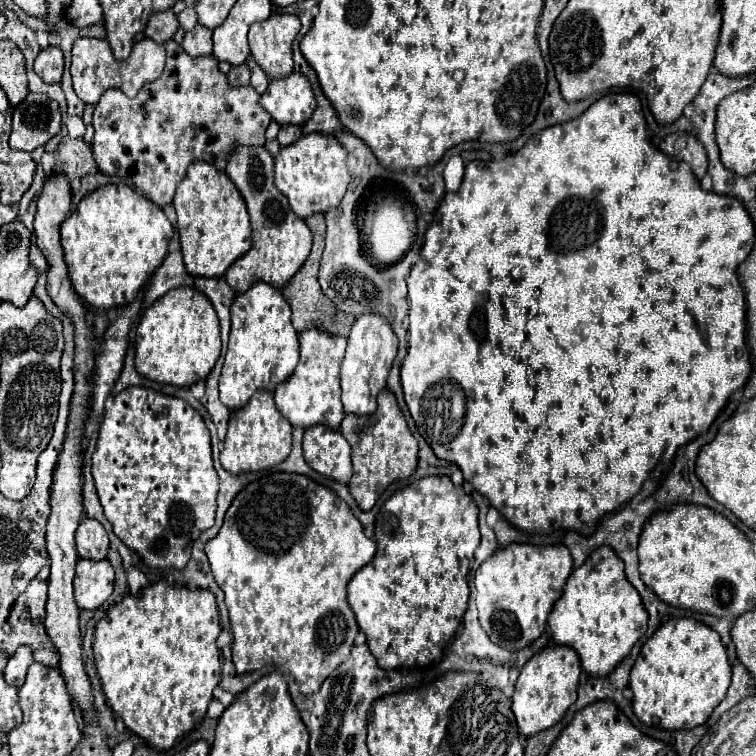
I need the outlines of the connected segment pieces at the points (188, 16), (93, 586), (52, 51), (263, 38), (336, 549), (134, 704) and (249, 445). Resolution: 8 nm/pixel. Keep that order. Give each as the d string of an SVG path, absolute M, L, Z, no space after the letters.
M184 8L178 14L178 22L180 22L180 28L184 28L186 32L192 30L196 26L196 12L194 12L194 8Z
M80 558L74 576L74 600L78 608L94 610L102 606L112 594L114 568L108 560L86 560Z
M48 46L46 50L42 50L42 52L36 56L34 72L36 72L46 84L56 84L56 82L60 82L62 72L64 72L64 56L62 56L60 48Z
M272 14L264 22L254 22L248 32L254 62L272 78L284 78L292 72L292 44L300 32L300 20L294 14Z
M270 472L244 486L232 500L218 536L206 544L214 580L222 588L230 612L236 672L244 674L268 664L282 666L296 678L302 694L314 694L350 654L358 624L346 602L346 586L374 554L376 542L364 534L364 526L352 516L348 504L308 476Z
M165 581L149 584L146 588L142 588L138 594L134 594L134 596L126 594L122 598L122 602L114 604L108 610L108 614L96 624L96 632L94 632L94 662L96 662L96 668L98 668L102 690L104 690L106 698L108 698L108 704L112 706L114 714L124 720L128 730L132 730L136 736L146 740L150 746L154 746L158 750L168 750L176 742L176 738L180 738L182 734L190 732L206 716L206 708L212 702L212 690L220 682L220 648L216 644L220 630L222 630L220 628L220 614L218 614L216 598L214 598L212 592L208 592L208 590L192 590L192 588L186 588L186 586L170 586Z
M260 390L248 400L246 406L238 408L232 414L228 434L224 440L224 450L220 452L220 462L232 474L256 472L284 462L290 450L292 450L292 424L274 408L272 392Z

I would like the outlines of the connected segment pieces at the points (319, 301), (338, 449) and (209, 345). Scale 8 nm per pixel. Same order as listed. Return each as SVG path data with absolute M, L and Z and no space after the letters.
M312 214L306 218L308 228L314 234L314 246L312 252L308 256L308 260L304 262L304 266L292 276L292 280L282 288L284 298L288 300L290 308L292 308L292 324L296 328L296 332L304 332L308 328L320 328L338 336L348 336L352 322L348 322L348 316L344 316L344 312L340 312L340 308L336 308L332 304L332 300L328 300L324 296L324 292L320 292L320 284L318 284L318 270L320 270L320 256L324 250L324 232L326 232L326 220L324 214Z
M310 426L304 432L304 460L318 474L348 484L352 478L350 444L328 426Z
M180 286L166 292L152 306L148 306L136 328L136 370L162 384L192 386L206 380L220 356L220 326L216 310L210 300L190 288Z

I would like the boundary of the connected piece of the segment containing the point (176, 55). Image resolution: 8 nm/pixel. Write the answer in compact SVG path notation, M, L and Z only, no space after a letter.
M168 40L168 42L164 44L164 48L166 48L166 66L164 66L162 76L160 76L158 80L152 80L152 82L144 84L144 88L140 88L140 92L138 92L134 98L128 98L128 96L126 96L124 92L120 92L120 90L108 90L108 92L104 92L104 96L100 98L100 102L98 102L96 108L94 108L94 122L92 122L92 126L94 126L92 152L94 152L94 160L96 160L96 164L98 164L98 170L100 170L102 174L108 174L108 176L130 178L130 180L134 182L136 190L142 192L144 196L148 196L148 198L150 198L154 204L158 204L158 206L172 204L172 198L174 198L174 194L176 194L176 186L178 186L180 180L186 176L186 170L188 170L188 166L190 166L192 162L206 160L206 162L212 164L214 168L224 170L226 158L228 158L230 150L234 150L236 146L264 146L264 132L266 132L266 128L268 128L268 124L270 124L270 120L272 120L272 118L268 116L268 112L260 106L260 94L258 94L252 86L236 86L236 88L232 88L232 86L228 84L226 74L222 74L222 72L218 70L218 60L216 60L214 56L190 58L190 56L182 50L182 46L176 44L174 40Z

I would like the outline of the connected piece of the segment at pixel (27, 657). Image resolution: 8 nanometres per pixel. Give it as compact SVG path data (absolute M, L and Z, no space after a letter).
M20 646L14 656L10 658L6 670L4 670L4 680L6 684L12 684L14 688L20 688L24 684L24 678L26 678L26 672L30 668L30 664L34 662L32 658L32 650L28 646Z

